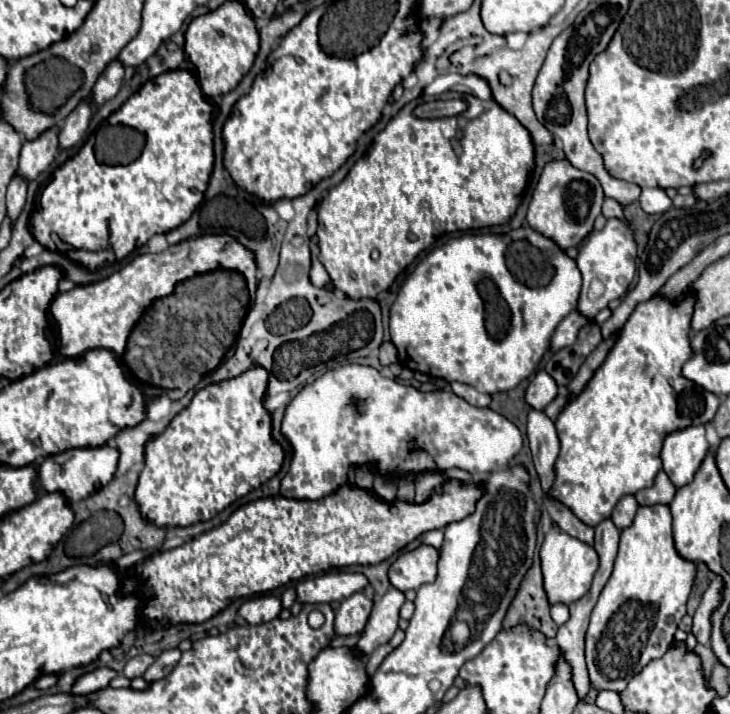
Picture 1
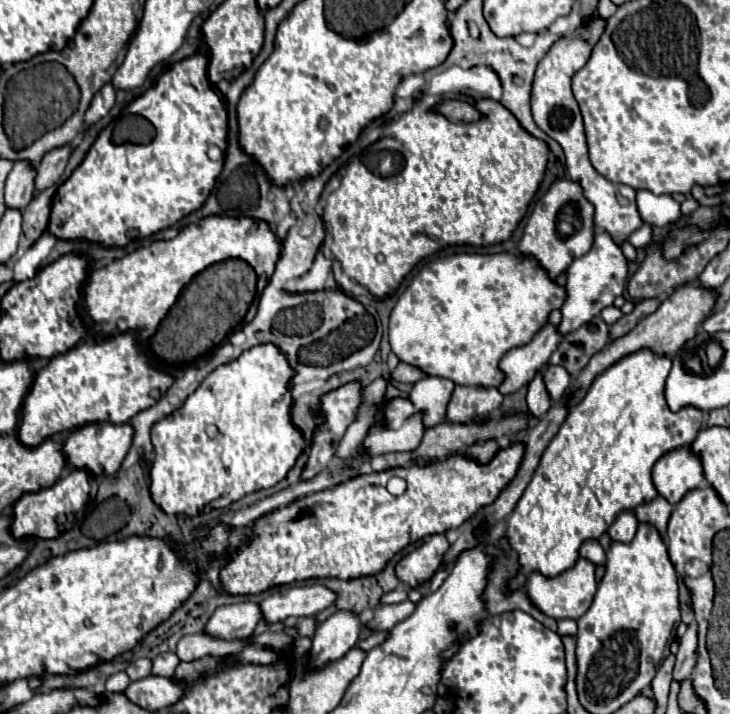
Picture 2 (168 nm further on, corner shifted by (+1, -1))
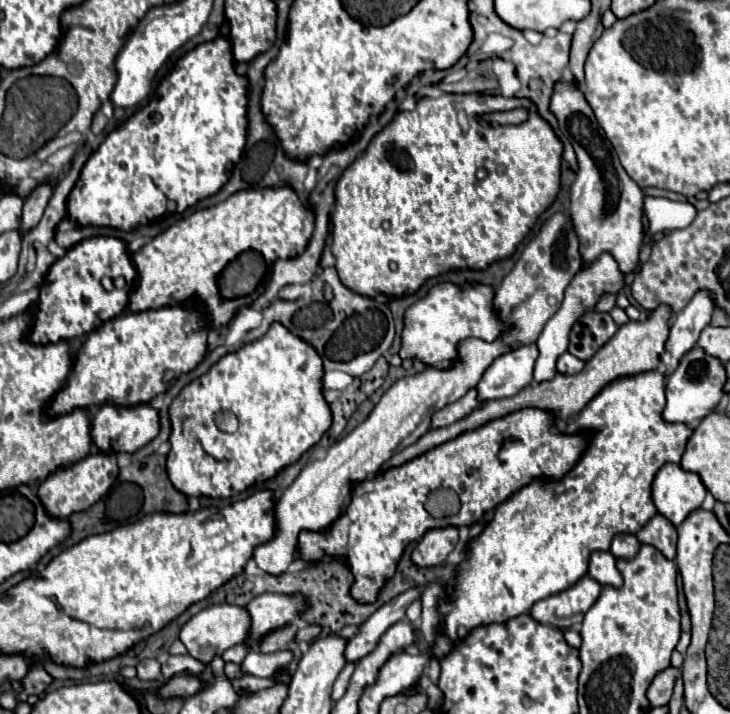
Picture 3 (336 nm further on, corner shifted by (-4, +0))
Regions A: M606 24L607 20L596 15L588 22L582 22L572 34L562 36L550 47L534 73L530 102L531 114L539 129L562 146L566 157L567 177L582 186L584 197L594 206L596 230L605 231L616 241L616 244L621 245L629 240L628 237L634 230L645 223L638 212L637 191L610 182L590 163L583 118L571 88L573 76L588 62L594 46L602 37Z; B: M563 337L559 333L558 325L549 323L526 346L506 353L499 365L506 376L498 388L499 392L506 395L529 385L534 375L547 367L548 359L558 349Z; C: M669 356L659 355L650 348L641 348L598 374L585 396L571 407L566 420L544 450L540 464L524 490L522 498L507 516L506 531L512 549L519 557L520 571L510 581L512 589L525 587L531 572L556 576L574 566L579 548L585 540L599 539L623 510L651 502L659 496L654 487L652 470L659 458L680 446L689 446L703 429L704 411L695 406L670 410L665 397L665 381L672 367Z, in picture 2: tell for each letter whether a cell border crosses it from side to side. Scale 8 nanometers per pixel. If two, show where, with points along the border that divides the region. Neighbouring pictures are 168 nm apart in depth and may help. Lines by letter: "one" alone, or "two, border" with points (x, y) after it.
A: one
B: one
C: one

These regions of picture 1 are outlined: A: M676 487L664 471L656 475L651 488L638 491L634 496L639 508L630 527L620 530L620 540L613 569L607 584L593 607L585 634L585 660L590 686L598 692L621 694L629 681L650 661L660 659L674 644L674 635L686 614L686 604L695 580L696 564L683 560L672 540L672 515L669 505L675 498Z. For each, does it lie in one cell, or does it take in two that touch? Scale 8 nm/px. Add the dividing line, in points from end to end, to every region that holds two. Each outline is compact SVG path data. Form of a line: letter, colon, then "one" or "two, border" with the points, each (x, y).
A: two, border (640, 506), (653, 506), (655, 504), (667, 506)

